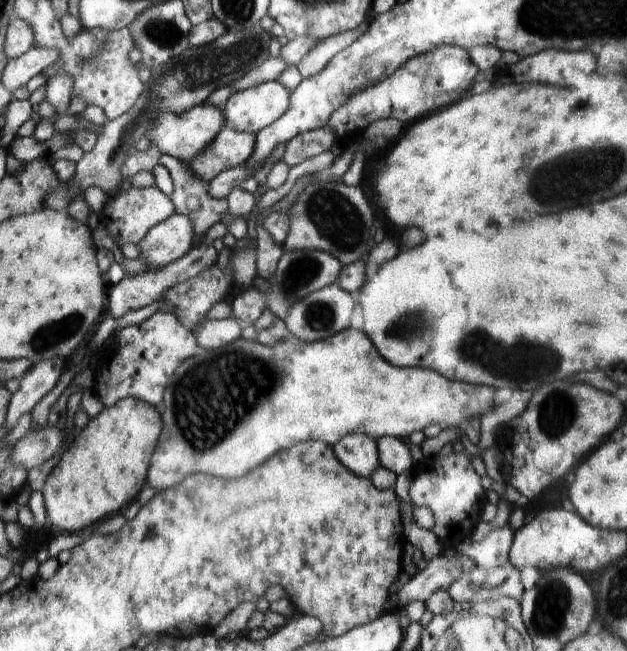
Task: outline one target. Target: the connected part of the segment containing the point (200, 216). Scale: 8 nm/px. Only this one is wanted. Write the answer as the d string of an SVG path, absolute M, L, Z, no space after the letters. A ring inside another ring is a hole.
M161 154L160 158L158 158L158 164L162 164L162 166L168 170L170 178L172 178L172 182L174 182L174 190L172 190L170 200L172 204L174 204L176 212L182 216L186 216L186 218L192 222L192 228L194 228L193 242L203 241L209 229L214 226L214 224L222 222L221 219L228 213L228 202L226 202L226 198L220 200L210 198L210 196L208 196L208 186L210 183L202 180L202 178L198 178L198 176L194 176L194 174L190 174L185 163L181 160Z

